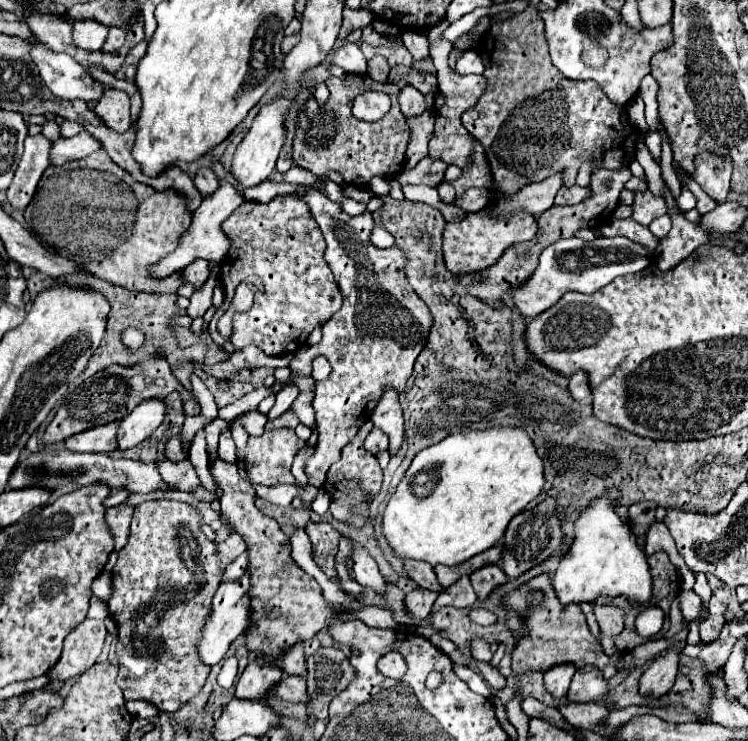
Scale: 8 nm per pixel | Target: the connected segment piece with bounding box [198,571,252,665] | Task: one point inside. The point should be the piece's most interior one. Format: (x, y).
(232, 610)

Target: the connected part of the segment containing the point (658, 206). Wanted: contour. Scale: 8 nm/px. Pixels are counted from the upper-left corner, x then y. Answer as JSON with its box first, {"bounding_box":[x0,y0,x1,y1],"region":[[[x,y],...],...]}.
{"bounding_box":[632,191,666,227],"region":[[[634,191],[634,212],[632,217],[636,223],[648,227],[654,219],[666,213],[666,201],[654,197],[650,191]]]}

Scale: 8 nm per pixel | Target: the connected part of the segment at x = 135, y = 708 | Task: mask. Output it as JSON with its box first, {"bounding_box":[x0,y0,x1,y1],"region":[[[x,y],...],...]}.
{"bounding_box":[126,701,160,717],"region":[[[128,701],[126,705],[134,717],[158,717],[160,715],[160,709],[148,701]]]}

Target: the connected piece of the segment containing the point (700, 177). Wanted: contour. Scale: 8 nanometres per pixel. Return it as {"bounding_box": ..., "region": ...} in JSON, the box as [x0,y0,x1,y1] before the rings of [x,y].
{"bounding_box":[694,155,732,203],"region":[[[700,155],[696,159],[696,171],[694,171],[694,179],[700,183],[700,187],[718,203],[726,201],[728,193],[730,193],[732,162],[730,159],[722,159],[726,161],[730,167],[712,167],[708,163],[708,155]]]}

